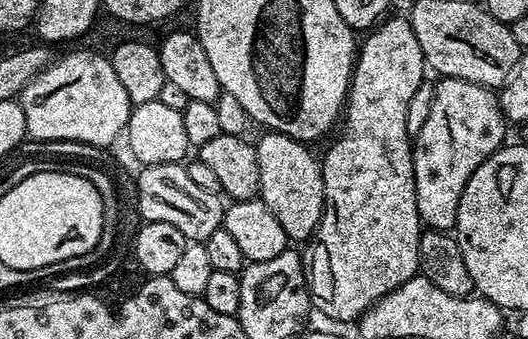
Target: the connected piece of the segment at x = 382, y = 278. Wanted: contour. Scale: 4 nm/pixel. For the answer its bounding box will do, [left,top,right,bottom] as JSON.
[306,18,426,323]

